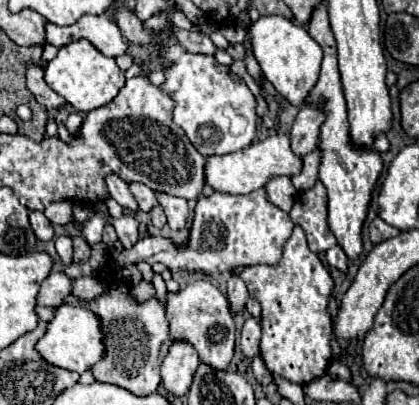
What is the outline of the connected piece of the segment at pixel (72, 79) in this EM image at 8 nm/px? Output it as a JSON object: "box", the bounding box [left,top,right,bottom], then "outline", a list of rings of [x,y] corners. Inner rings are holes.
{"box":[45,40,125,112],"outline":[[[75,40],[59,48],[59,54],[45,66],[45,82],[75,110],[91,112],[109,104],[119,94],[119,90],[125,86],[125,72],[117,66],[113,58],[103,56],[91,42]]]}

